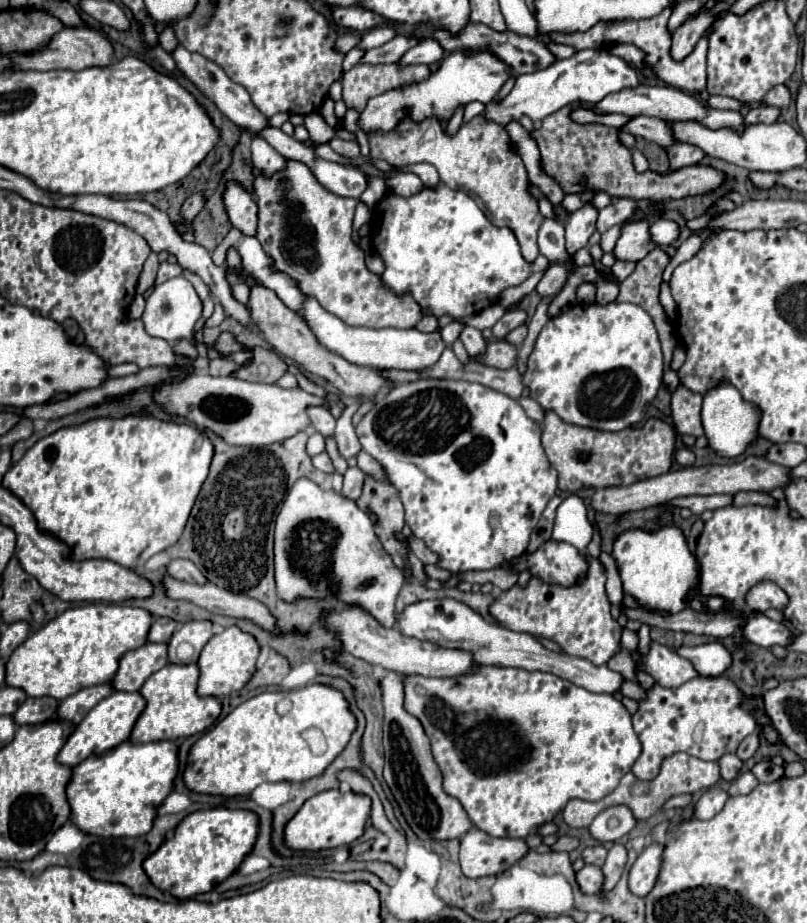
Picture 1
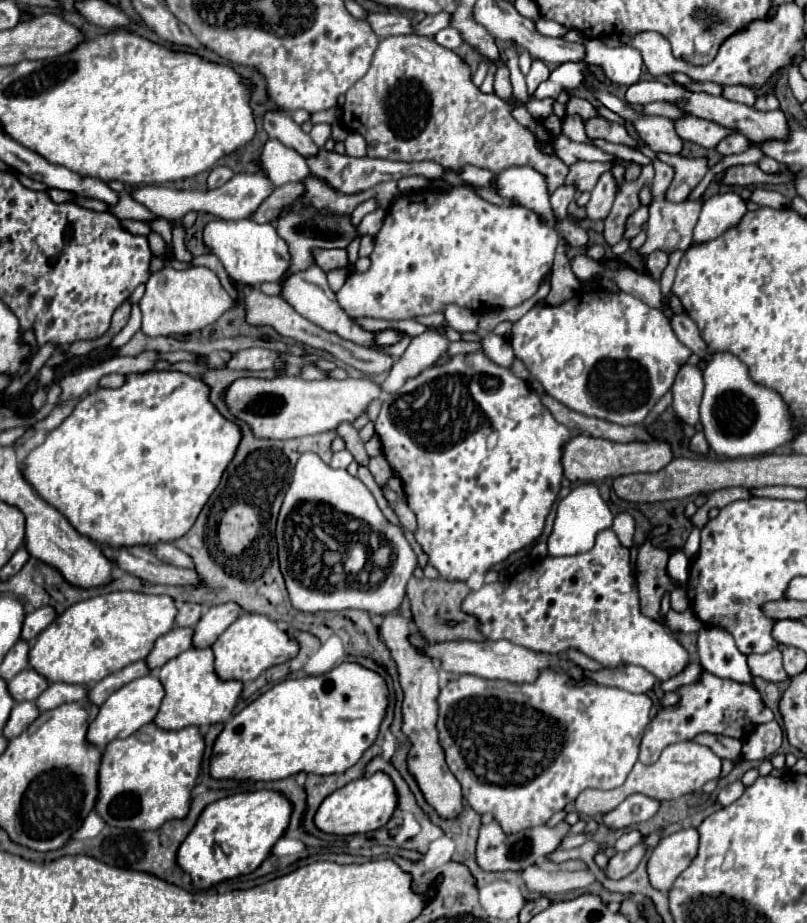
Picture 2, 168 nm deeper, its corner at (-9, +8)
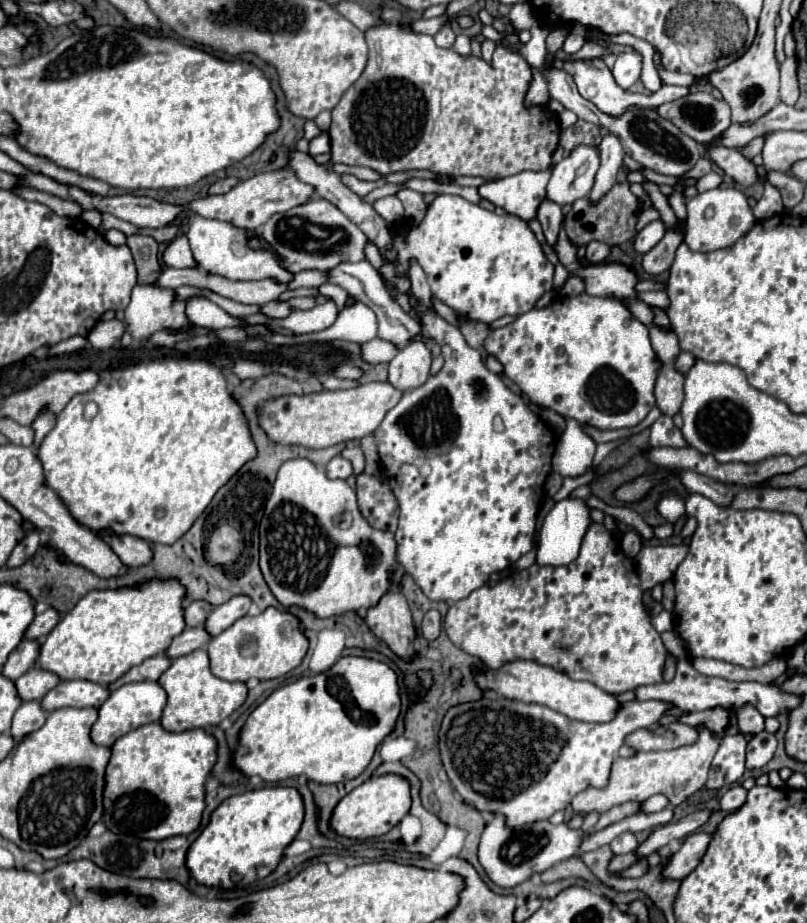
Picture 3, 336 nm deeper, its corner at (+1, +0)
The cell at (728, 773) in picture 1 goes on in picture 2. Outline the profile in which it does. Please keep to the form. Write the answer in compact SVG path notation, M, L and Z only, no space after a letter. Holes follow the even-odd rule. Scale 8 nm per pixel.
M700 734L694 738L698 744L708 746L714 754L718 754L722 760L738 762L742 754L742 742L736 738L726 738L726 736L712 736L712 734Z

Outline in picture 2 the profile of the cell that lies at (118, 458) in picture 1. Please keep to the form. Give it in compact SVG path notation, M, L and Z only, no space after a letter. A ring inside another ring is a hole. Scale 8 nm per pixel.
M146 372L146 374L128 374L128 378L126 378L126 384L122 386L122 388L116 388L116 390L94 390L88 398L84 398L84 400L80 400L78 404L76 404L76 408L74 408L74 412L56 428L56 430L52 430L50 432L50 436L46 436L46 440L44 440L44 444L40 444L40 446L36 446L28 456L26 456L26 460L22 462L22 476L30 482L30 486L50 504L50 506L54 506L56 510L60 510L68 520L70 520L70 524L82 534L82 536L88 536L92 542L96 542L96 544L100 544L100 542L104 542L104 546L108 544L108 546L112 546L112 550L120 550L120 546L156 546L156 542L174 542L174 540L178 540L178 538L182 538L190 528L192 528L192 524L196 522L196 518L198 518L198 514L200 514L200 510L202 510L202 506L208 502L208 498L210 498L210 494L216 490L216 486L218 486L218 482L220 482L220 476L222 476L222 472L226 470L226 466L228 466L228 462L232 460L232 456L234 456L234 452L236 452L236 448L238 448L238 442L240 442L240 428L234 424L234 422L226 422L226 418L208 402L208 386L204 386L204 382L200 380L200 378L192 378L192 376L186 376L186 374L180 374L180 372ZM94 402L104 402L104 408L96 408L94 406Z

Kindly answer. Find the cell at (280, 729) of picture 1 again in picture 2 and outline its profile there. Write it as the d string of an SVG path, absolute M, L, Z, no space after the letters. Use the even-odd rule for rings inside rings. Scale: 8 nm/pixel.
M344 662L322 676L278 682L224 724L212 748L210 776L270 782L298 772L320 776L344 772L372 746L386 704L384 680L354 662Z

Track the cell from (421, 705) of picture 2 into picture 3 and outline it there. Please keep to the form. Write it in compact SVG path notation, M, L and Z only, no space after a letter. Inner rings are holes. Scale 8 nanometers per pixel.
M392 588L380 598L380 602L368 608L366 614L368 628L384 640L398 656L410 658L414 654L414 622L404 594Z

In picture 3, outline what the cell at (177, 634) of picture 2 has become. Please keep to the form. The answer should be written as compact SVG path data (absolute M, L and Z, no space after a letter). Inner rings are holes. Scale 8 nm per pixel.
M204 626L186 628L182 634L178 634L172 640L172 644L170 644L170 648L168 648L166 654L170 658L180 658L180 656L186 656L186 654L190 654L190 652L206 646L210 640L212 640L212 636L206 632Z

